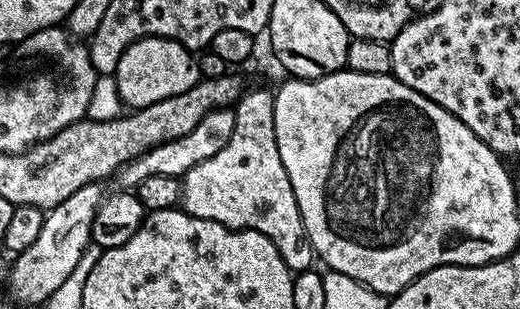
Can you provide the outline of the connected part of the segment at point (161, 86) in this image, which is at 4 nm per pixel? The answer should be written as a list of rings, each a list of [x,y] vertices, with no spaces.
[[[141,38],[120,56],[113,73],[123,107],[151,106],[168,96],[188,92],[202,78],[197,57],[186,47],[171,38]]]

